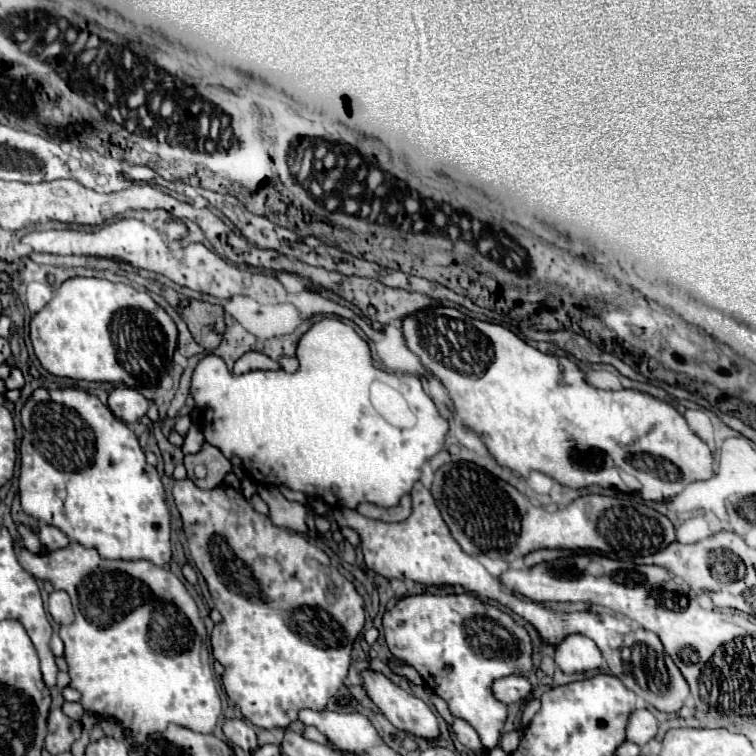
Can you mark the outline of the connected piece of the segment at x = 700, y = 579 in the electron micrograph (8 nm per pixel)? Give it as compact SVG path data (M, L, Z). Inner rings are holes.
M673 541L665 551L653 553L653 555L634 558L636 565L657 565L665 567L667 571L673 571L683 581L689 583L689 587L697 591L715 591L725 589L729 583L717 583L713 579L709 569L709 553L713 551L713 541L697 541L691 545L683 545L679 541Z

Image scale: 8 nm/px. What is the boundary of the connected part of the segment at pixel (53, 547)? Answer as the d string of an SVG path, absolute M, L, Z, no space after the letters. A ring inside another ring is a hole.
M51 525L39 527L39 541L41 541L43 551L57 551L57 549L67 547L67 543L69 543L67 535L63 531L59 531L57 527L51 527Z

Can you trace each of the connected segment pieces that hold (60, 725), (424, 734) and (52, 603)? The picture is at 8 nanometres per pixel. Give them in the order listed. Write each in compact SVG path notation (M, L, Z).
M51 709L49 713L49 731L45 737L45 749L51 755L59 755L71 749L71 745L81 735L81 723L69 719L61 709Z
M367 669L363 673L363 679L365 679L365 689L367 689L367 695L373 699L373 703L381 709L381 713L401 731L409 733L409 735L415 735L415 737L421 737L421 739L427 739L427 741L435 741L439 739L441 731L439 731L439 721L437 721L437 715L435 711L421 699L413 697L411 693L403 691L401 687L397 687L395 683L391 683L385 675L381 673L375 673L371 669Z
M53 591L49 595L49 603L47 609L53 617L53 621L57 621L59 625L69 625L73 623L73 607L69 601L69 595L65 591Z

